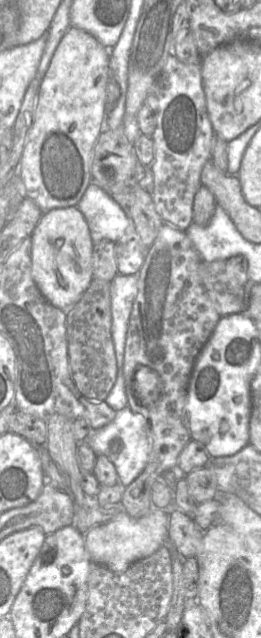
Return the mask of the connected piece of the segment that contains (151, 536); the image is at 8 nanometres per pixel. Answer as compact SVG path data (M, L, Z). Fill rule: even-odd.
M152 508L147 515L133 518L122 510L110 521L89 529L84 534L84 543L92 563L103 565L114 573L123 573L133 563L168 543L168 512Z

